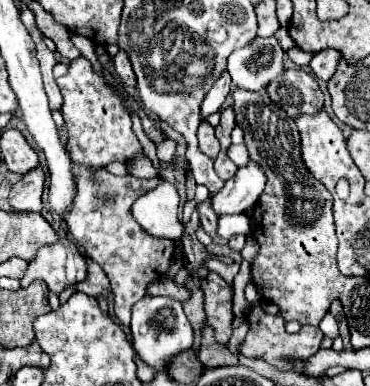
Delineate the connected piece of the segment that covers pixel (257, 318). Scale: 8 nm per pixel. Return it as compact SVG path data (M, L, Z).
M261 306L253 307L248 313L247 320L249 321L249 331L243 343L239 345L239 353L245 357L257 357L271 365L279 365L283 357L307 359L309 355L317 353L321 347L323 333L319 327L301 327L299 333L289 335L283 327L285 321L279 315L267 315Z

